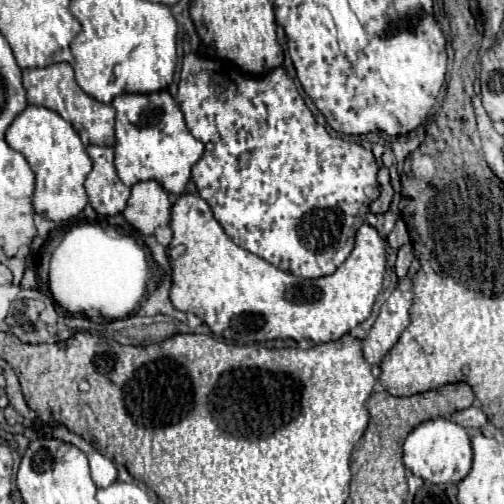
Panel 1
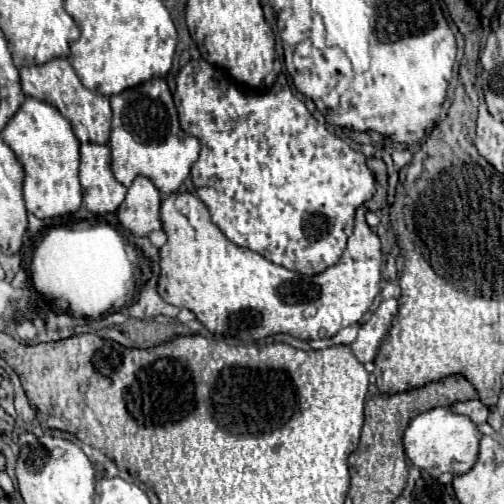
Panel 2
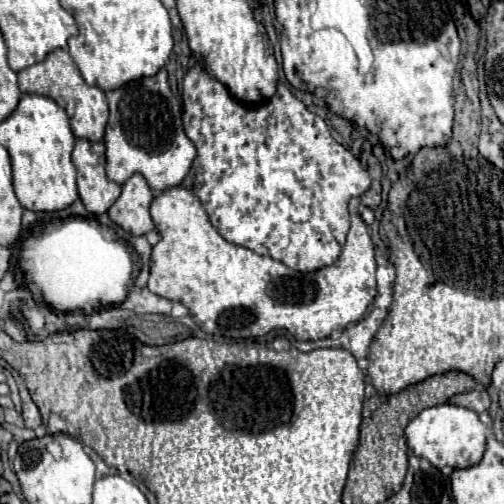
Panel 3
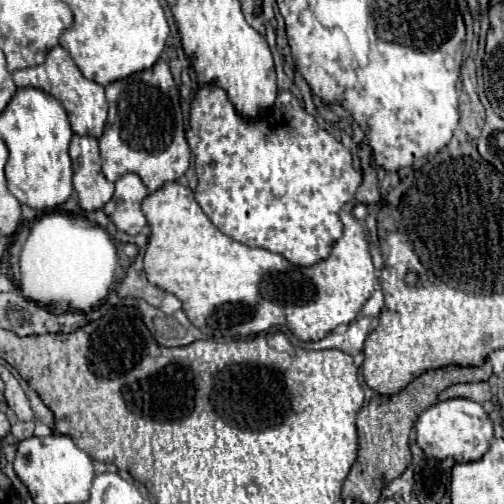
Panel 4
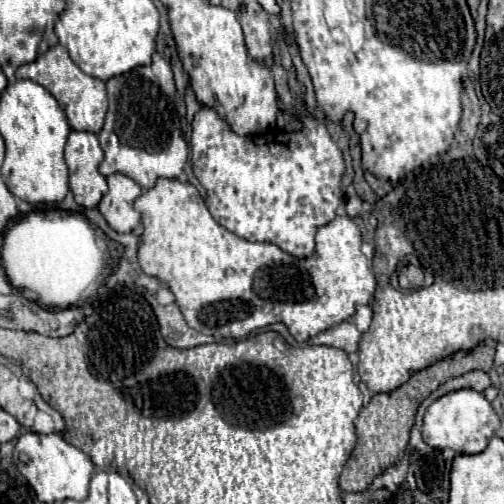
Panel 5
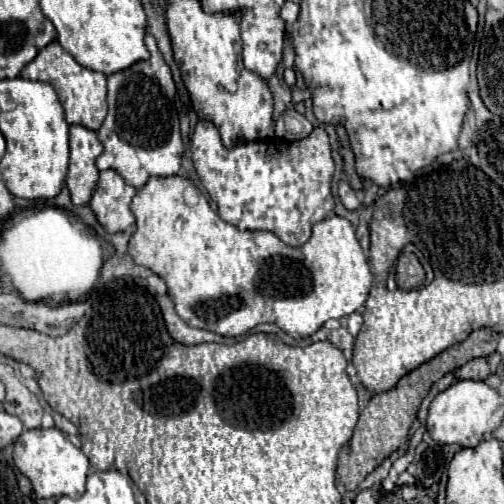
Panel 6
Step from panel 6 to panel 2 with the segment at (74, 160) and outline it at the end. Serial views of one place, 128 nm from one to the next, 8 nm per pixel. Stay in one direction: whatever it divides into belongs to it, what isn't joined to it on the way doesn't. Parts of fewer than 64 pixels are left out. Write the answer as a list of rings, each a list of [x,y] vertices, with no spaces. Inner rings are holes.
[[[86,142],[80,146],[80,184],[84,190],[84,204],[94,214],[116,212],[126,198],[126,188],[114,178],[110,168],[110,148]]]

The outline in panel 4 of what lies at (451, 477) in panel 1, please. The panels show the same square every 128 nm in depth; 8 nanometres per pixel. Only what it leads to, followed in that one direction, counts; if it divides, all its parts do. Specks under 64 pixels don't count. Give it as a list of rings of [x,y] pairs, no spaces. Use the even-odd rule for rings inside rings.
[[[456,398],[456,400],[436,402],[428,410],[424,410],[416,422],[418,446],[424,450],[426,456],[436,460],[454,458],[456,462],[476,462],[486,454],[492,438],[494,438],[492,420],[482,410],[482,404],[476,404],[472,400]]]

